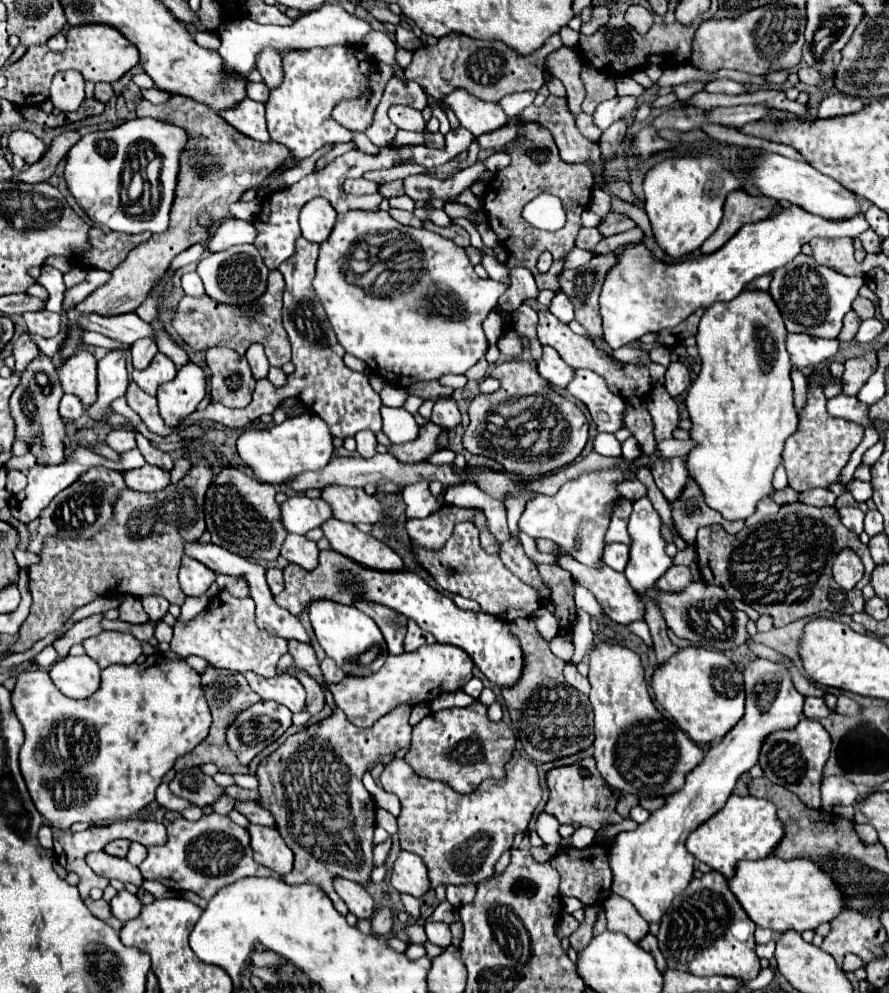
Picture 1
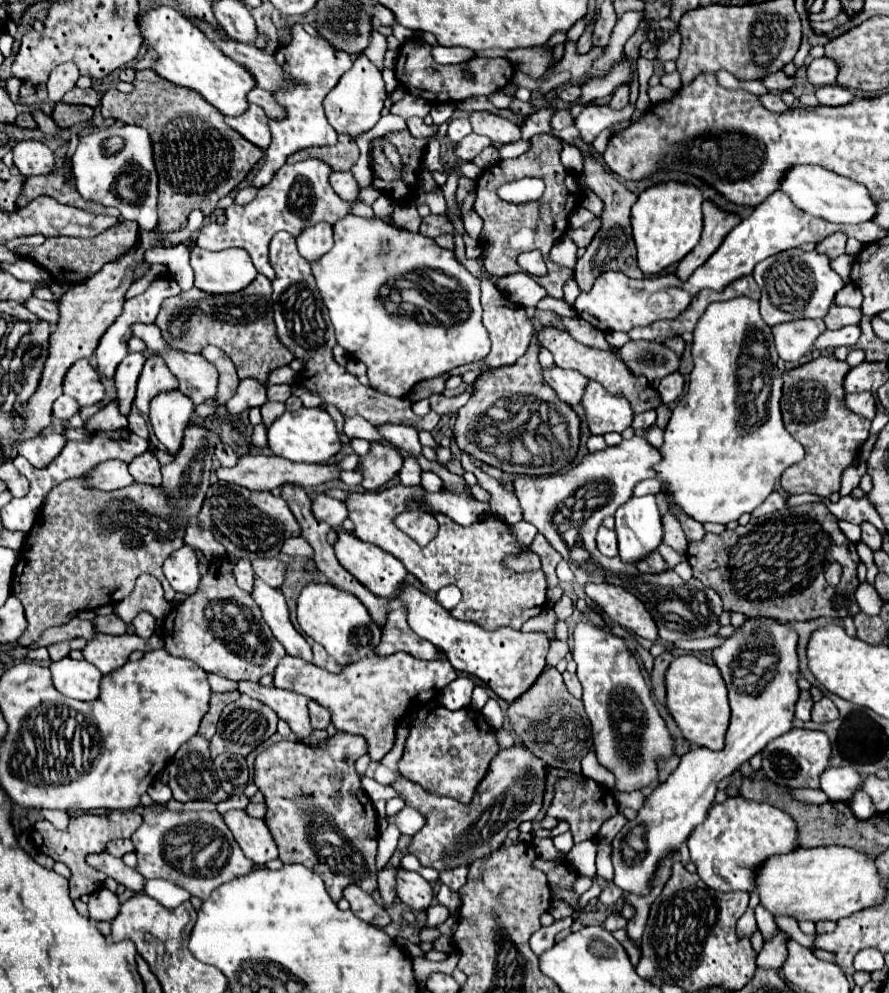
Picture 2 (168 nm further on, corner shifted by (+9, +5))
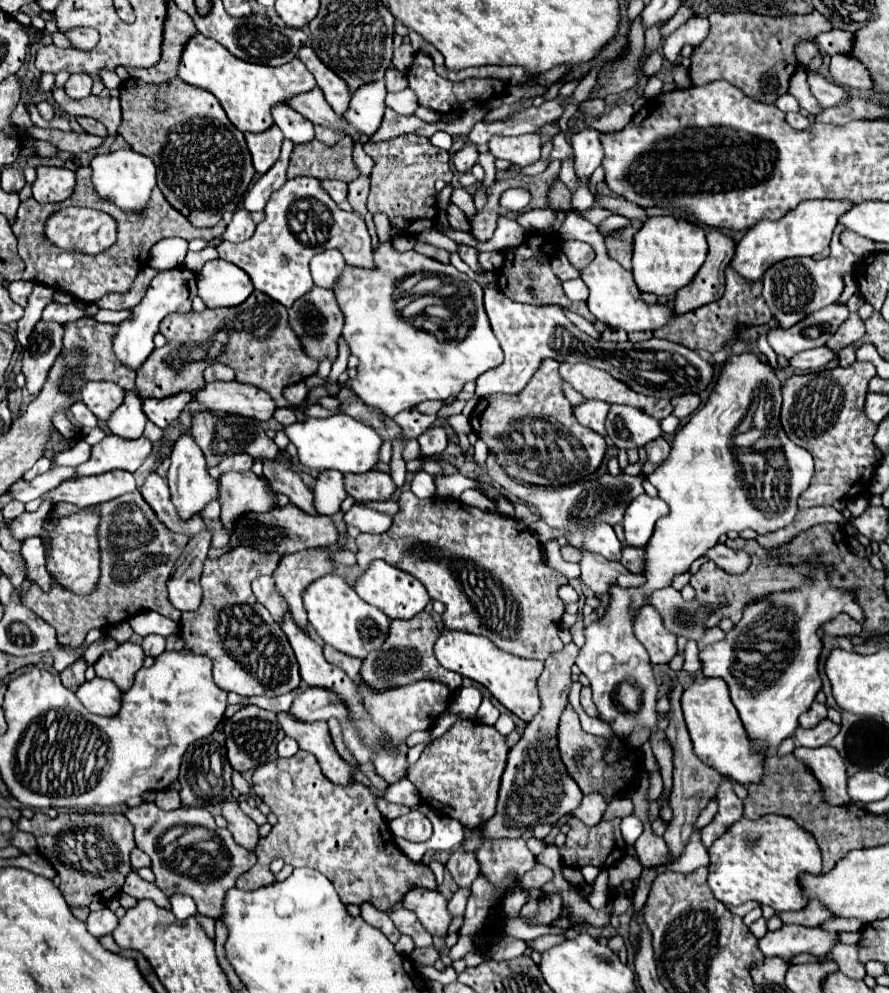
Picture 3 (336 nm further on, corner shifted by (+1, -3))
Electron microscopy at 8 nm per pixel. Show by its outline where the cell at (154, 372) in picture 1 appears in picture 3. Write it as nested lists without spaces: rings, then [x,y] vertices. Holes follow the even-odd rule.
[[[179,392],[167,400],[145,400],[143,402],[143,412],[145,416],[157,424],[159,428],[167,428],[175,418],[179,418],[181,410],[191,402],[189,392]]]

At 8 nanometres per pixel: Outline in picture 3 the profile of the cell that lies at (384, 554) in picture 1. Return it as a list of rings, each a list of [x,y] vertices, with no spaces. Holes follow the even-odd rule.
[[[375,560],[371,562],[369,570],[357,580],[355,584],[355,592],[371,606],[379,608],[387,618],[391,620],[409,620],[413,618],[415,614],[419,614],[427,604],[429,604],[429,594],[425,590],[425,586],[415,580],[413,576],[407,576],[403,574],[403,570],[399,568],[391,568],[387,562],[383,560]]]

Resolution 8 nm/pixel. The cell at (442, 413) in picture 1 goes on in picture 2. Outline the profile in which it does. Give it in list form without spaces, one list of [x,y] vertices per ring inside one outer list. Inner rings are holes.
[[[277,232],[273,236],[271,246],[269,246],[269,258],[275,270],[273,314],[275,314],[275,324],[277,324],[277,336],[295,354],[295,358],[303,362],[303,368],[299,372],[299,384],[323,400],[319,408],[325,410],[327,406],[335,406],[343,416],[347,418],[363,416],[375,426],[383,422],[399,420],[395,424],[407,424],[407,426],[413,424],[413,428],[417,430],[433,430],[441,418],[437,412],[431,410],[427,416],[419,418],[411,410],[409,396],[393,398],[387,394],[377,394],[375,390],[359,384],[359,380],[353,374],[349,374],[343,366],[339,366],[333,360],[333,346],[337,344],[333,336],[333,324],[329,320],[321,294],[315,286],[315,278],[311,274],[309,262],[297,252],[295,238],[289,232]]]

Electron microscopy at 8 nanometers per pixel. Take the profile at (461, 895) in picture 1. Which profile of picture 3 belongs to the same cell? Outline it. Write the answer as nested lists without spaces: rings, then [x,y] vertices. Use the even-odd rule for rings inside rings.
[[[457,848],[447,862],[447,870],[451,872],[457,886],[469,888],[473,884],[473,880],[479,876],[479,862],[475,860],[475,856],[471,852]]]

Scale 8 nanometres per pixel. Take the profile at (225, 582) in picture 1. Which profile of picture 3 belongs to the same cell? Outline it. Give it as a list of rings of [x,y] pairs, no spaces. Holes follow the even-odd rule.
[[[261,576],[253,580],[253,594],[255,598],[271,612],[273,620],[277,624],[283,622],[283,616],[289,612],[289,606],[285,604],[285,598],[277,592],[275,580],[271,576]]]

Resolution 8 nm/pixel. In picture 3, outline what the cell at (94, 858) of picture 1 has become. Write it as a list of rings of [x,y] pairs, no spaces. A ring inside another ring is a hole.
[[[131,872],[123,884],[123,892],[137,898],[137,900],[143,900],[143,898],[149,898],[153,900],[159,908],[165,908],[165,910],[171,910],[171,902],[169,898],[151,882],[145,882],[137,872]]]

